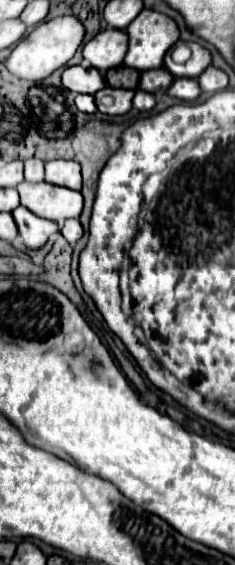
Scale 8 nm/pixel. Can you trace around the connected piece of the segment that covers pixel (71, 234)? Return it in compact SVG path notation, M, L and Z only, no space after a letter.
M66 220L64 222L64 226L62 226L62 236L70 242L70 244L76 244L76 240L80 240L80 236L84 234L84 230L82 230L82 224L80 224L80 220Z

